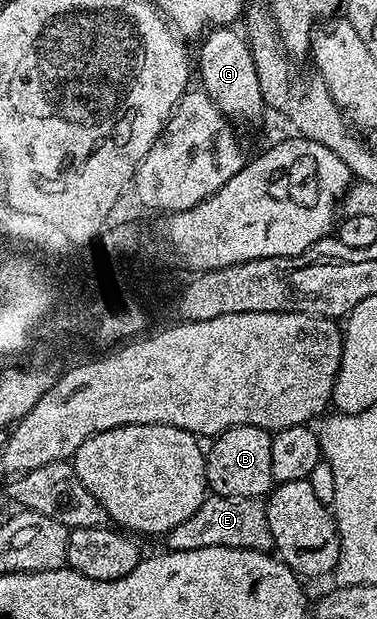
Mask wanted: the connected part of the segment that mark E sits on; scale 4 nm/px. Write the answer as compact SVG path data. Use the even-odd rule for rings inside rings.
M210 493L195 508L195 516L187 516L183 524L175 524L163 542L169 550L194 550L195 548L211 548L226 546L227 548L243 548L244 550L273 550L271 528L267 524L265 502L261 498L247 496L219 496Z

